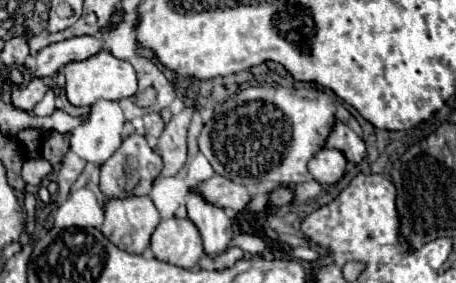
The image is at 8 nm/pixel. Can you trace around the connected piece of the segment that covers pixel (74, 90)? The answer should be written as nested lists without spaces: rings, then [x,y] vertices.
[[[105,50],[89,56],[87,60],[65,64],[63,74],[67,78],[67,84],[65,84],[67,100],[73,106],[93,106],[101,98],[121,100],[121,98],[129,98],[137,92],[137,76],[135,76],[133,66],[125,60],[115,58],[111,52],[105,52]]]

